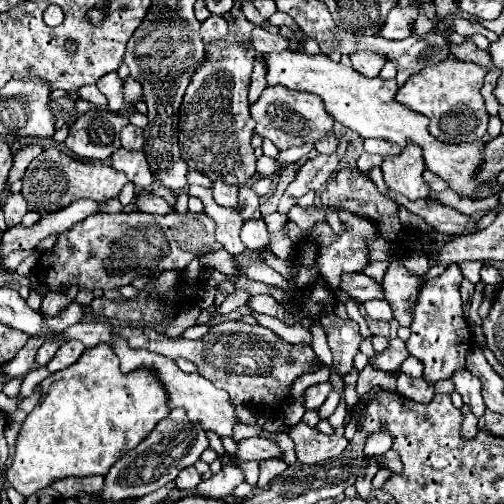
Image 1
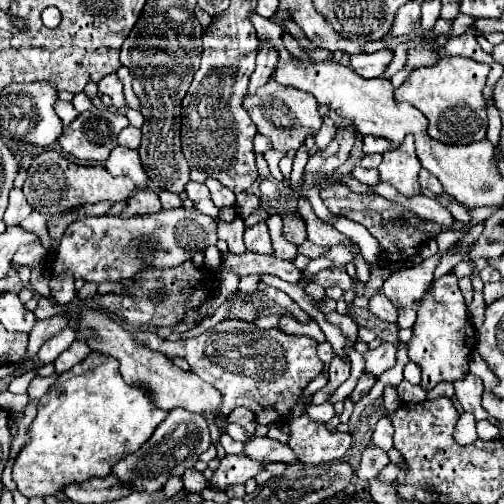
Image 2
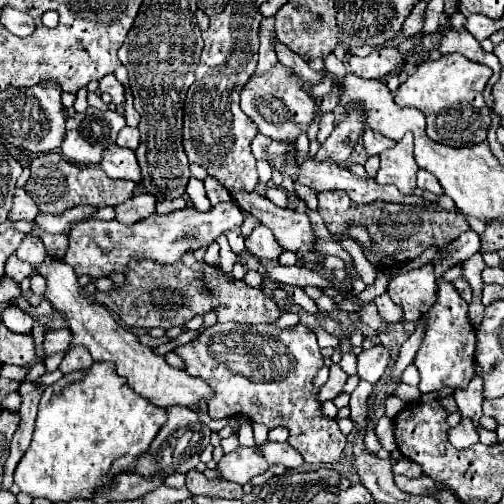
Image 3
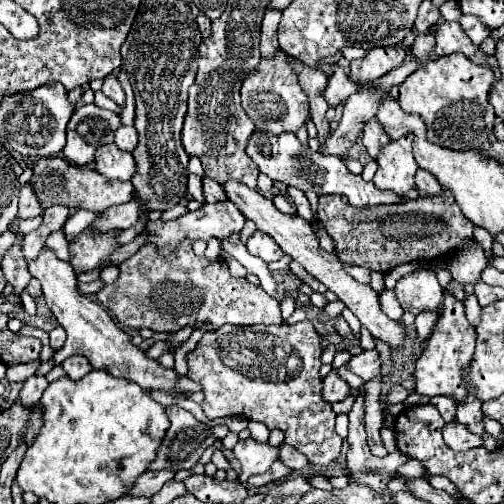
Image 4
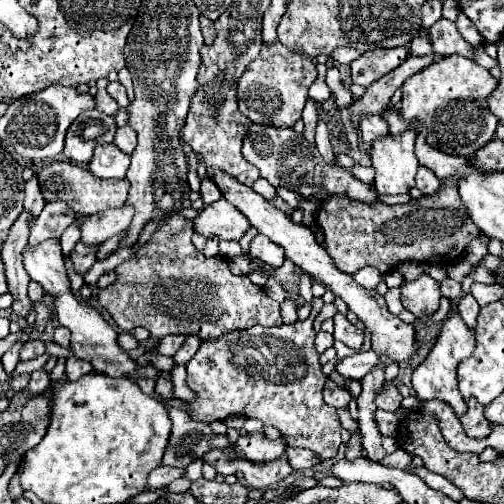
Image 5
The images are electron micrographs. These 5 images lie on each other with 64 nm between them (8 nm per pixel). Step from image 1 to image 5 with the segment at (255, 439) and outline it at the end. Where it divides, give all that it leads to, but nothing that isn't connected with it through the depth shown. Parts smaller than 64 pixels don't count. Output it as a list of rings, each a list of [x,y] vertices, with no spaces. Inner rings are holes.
[[[288,446],[286,448],[286,456],[288,456],[288,460],[290,460],[294,470],[308,470],[314,464],[320,462],[320,456],[316,452],[308,452],[304,448],[292,448],[292,446]]]

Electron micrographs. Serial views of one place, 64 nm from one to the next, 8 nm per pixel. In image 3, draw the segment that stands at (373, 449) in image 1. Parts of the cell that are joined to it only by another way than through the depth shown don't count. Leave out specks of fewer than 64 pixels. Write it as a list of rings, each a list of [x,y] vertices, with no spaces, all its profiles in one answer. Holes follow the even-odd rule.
[[[382,416],[376,424],[376,434],[378,434],[378,440],[382,444],[382,448],[386,448],[388,452],[394,452],[396,450],[396,442],[394,442],[394,424],[388,416]]]

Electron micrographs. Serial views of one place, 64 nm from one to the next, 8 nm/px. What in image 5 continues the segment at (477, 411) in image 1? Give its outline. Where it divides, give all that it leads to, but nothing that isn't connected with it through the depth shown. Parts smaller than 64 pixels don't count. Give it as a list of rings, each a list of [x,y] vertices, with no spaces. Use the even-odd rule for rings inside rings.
[[[476,400],[468,402],[468,412],[460,416],[460,422],[470,438],[486,438],[490,434],[490,422],[484,418],[484,406]]]

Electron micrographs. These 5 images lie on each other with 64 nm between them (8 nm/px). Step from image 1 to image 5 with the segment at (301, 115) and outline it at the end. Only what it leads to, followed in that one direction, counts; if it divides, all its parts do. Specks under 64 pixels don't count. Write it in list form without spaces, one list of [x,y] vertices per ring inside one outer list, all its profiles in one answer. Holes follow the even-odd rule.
[[[262,44],[260,56],[250,62],[238,80],[238,110],[252,122],[276,124],[276,126],[294,126],[300,120],[304,104],[308,100],[308,88],[316,80],[316,66],[304,52],[294,52],[280,44]]]

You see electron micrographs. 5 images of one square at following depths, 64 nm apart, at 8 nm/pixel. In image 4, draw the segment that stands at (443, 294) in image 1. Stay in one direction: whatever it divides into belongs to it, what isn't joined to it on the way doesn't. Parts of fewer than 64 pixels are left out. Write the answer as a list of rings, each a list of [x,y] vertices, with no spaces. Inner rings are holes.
[[[446,292],[444,304],[442,304],[442,314],[432,330],[432,336],[426,342],[422,356],[416,362],[414,390],[422,396],[428,396],[428,398],[442,394],[442,396],[452,398],[456,404],[462,404],[466,400],[462,370],[464,370],[464,366],[470,364],[472,354],[474,354],[474,346],[476,346],[476,330],[474,330],[474,326],[468,324],[466,316],[464,316],[464,304]]]

